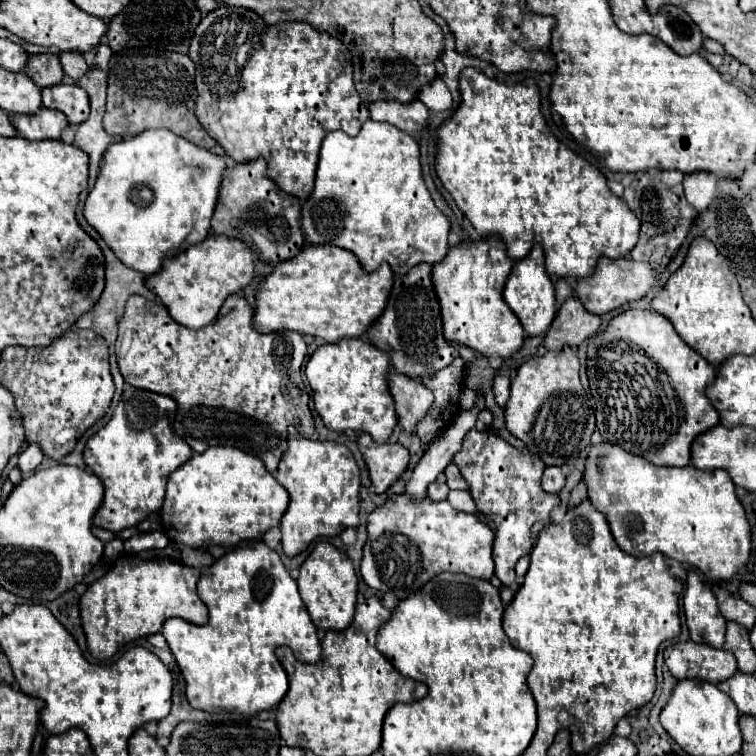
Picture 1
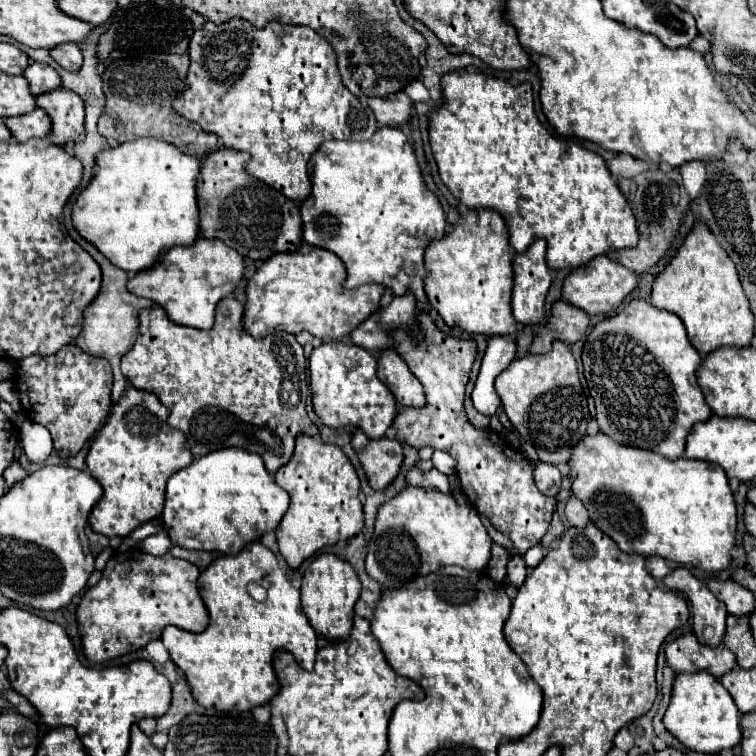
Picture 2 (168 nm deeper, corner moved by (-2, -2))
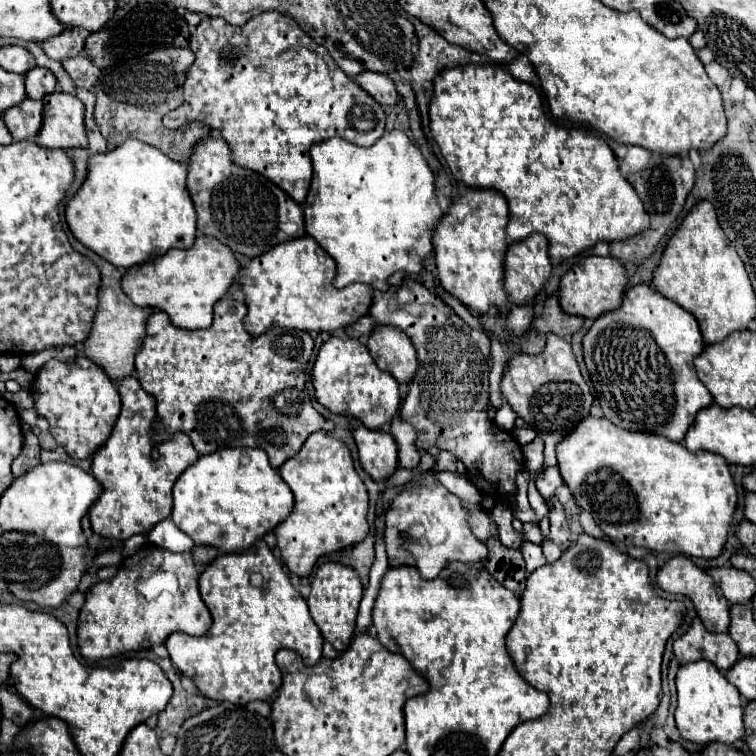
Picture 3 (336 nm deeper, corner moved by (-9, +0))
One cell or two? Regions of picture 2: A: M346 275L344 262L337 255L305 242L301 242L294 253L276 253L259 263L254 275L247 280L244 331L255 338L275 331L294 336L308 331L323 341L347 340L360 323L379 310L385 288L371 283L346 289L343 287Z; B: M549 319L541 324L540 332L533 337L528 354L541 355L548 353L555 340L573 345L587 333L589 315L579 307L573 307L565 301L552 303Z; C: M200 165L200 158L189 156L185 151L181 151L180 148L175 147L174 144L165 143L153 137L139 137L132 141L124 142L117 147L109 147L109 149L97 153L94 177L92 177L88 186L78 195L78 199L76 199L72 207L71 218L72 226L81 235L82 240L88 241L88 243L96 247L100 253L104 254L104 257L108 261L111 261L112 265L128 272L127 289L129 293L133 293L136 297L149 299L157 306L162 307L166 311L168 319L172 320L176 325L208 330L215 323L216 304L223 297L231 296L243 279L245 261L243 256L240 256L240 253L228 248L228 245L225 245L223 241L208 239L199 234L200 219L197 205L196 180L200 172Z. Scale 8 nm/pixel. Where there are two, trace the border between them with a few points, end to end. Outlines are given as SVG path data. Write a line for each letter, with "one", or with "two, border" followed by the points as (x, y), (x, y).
A: one
B: one
C: two, border (200, 235), (191, 244), (170, 247), (153, 265), (129, 276)

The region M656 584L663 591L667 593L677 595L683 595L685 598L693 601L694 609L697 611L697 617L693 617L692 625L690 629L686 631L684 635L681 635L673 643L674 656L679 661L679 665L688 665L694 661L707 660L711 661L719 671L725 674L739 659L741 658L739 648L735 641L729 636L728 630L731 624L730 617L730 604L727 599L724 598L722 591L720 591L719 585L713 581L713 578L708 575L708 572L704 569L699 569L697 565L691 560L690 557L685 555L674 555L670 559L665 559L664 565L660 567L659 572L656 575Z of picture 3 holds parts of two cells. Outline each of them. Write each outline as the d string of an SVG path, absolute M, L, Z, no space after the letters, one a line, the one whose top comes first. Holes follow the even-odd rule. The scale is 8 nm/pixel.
M674 555L670 559L665 559L664 565L660 567L656 575L656 584L667 593L675 596L683 595L693 601L697 617L701 619L707 631L711 633L728 632L731 624L729 602L724 598L719 585L713 581L708 572L704 569L699 569L690 557Z
M693 617L692 625L686 632L673 643L679 665L707 660L725 674L741 658L739 648L728 632L709 632L698 617Z

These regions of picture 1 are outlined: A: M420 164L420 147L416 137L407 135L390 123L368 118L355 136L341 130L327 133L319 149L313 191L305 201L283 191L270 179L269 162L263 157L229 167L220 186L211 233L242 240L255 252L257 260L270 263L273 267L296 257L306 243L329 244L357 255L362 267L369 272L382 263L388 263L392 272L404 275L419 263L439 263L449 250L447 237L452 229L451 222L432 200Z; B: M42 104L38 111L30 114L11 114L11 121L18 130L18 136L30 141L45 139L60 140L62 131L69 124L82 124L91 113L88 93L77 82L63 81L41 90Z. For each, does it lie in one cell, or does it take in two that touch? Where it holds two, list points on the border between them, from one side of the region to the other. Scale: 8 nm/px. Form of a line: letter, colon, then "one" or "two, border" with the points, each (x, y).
A: two, border (302, 201), (300, 225), (301, 233), (306, 242)
B: two, border (43, 106), (61, 110), (69, 123)

